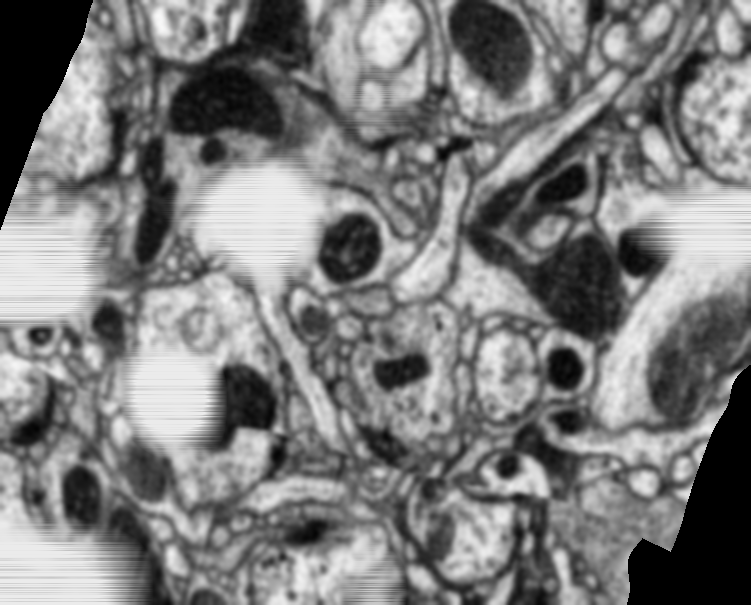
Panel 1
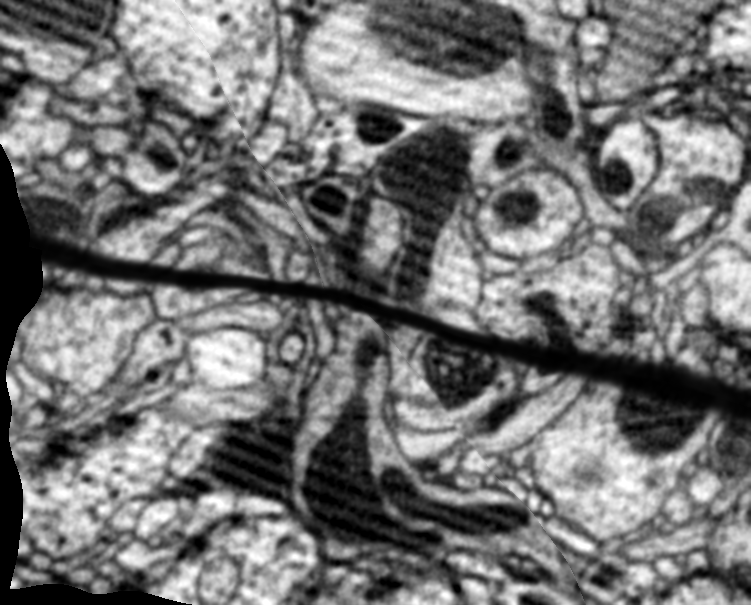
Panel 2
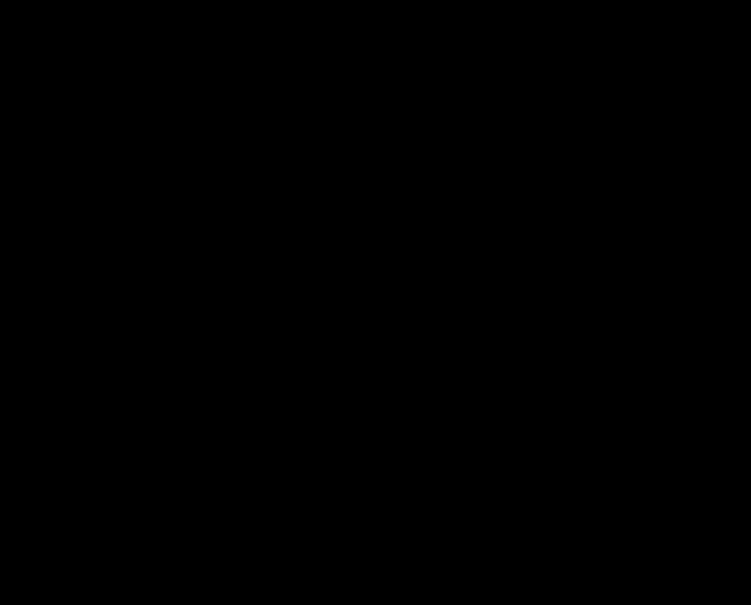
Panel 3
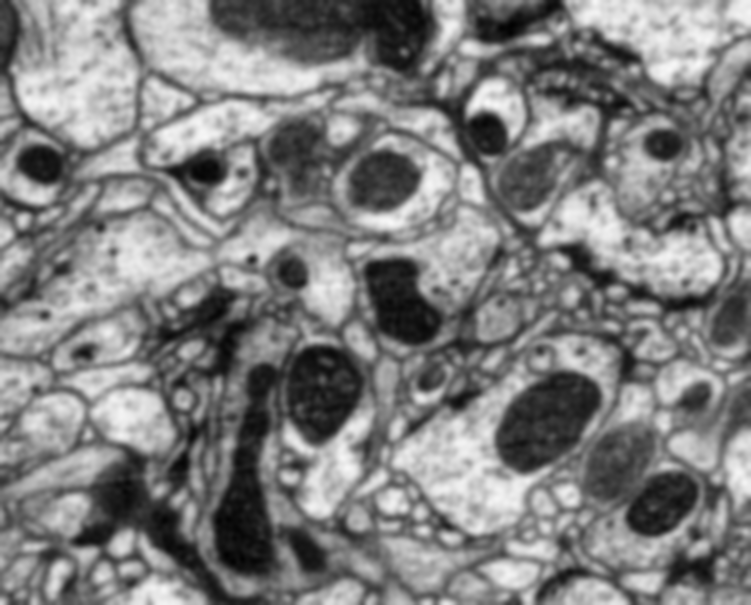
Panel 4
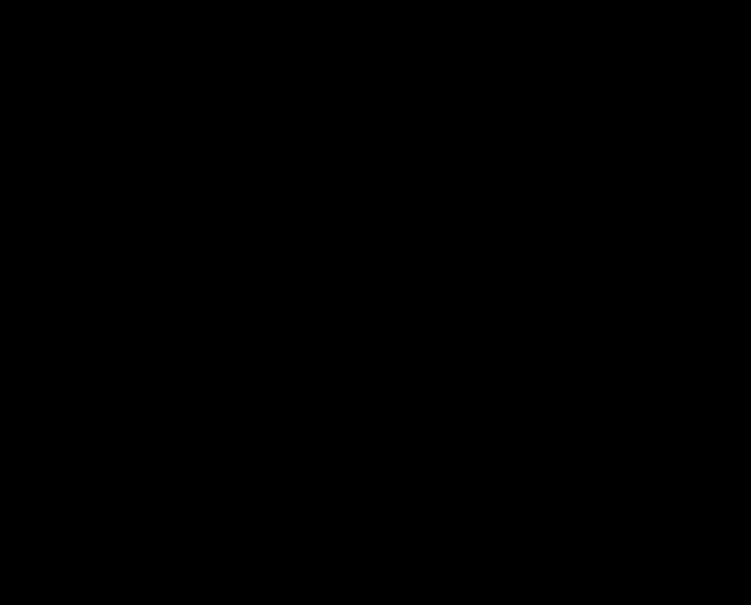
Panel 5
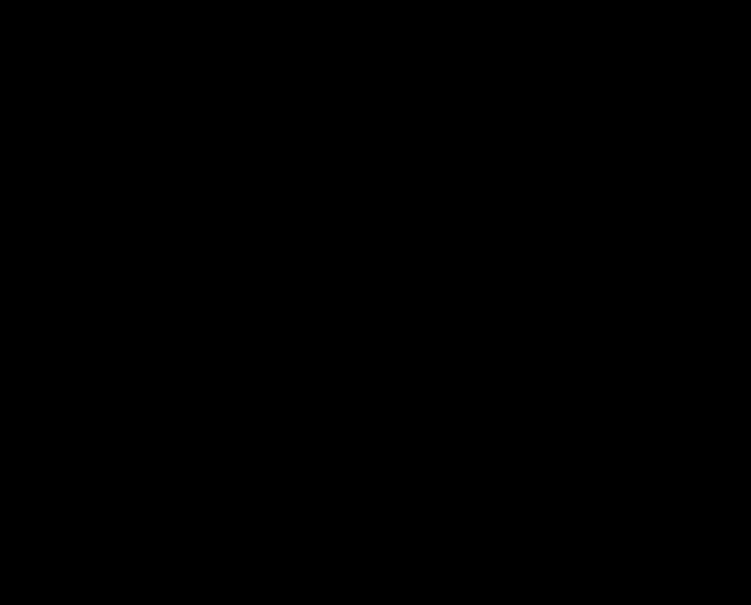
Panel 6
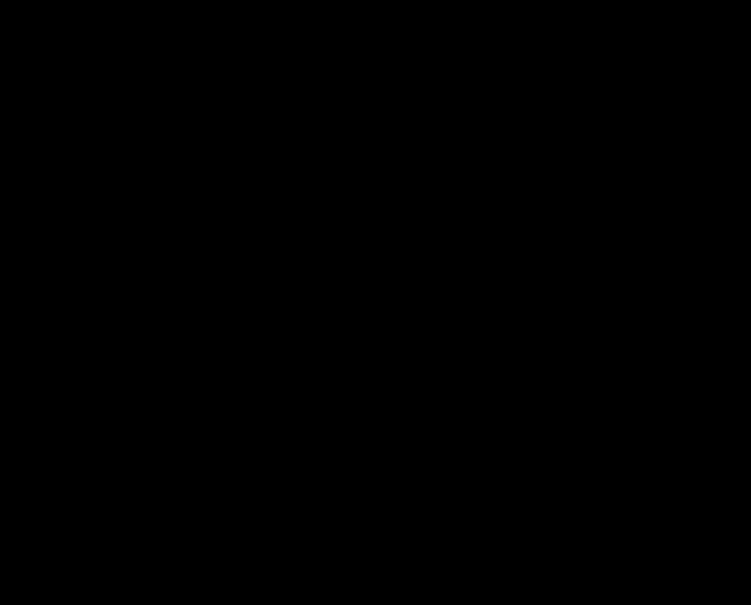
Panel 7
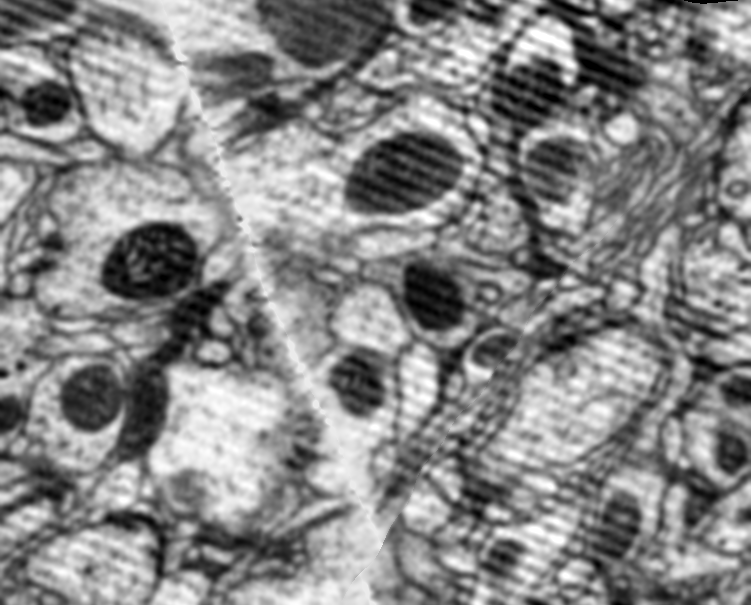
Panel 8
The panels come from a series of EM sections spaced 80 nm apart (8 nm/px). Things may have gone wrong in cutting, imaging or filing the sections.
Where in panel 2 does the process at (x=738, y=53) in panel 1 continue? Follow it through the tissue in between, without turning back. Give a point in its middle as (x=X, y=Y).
(x=95, y=80)

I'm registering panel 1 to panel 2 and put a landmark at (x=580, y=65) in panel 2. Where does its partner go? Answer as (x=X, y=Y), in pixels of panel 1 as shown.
(x=624, y=461)

